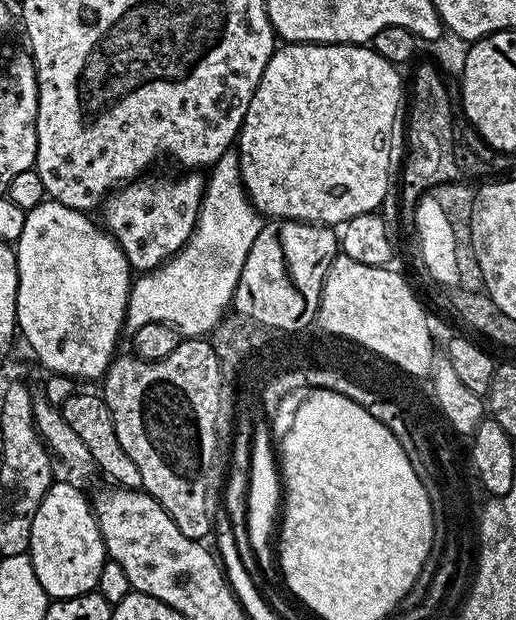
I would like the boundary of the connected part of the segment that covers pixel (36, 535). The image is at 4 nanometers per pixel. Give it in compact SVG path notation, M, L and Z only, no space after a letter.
M57 480L48 488L38 511L32 520L28 553L32 558L34 575L38 575L38 583L47 591L49 598L63 599L77 597L83 593L91 593L96 589L98 575L102 575L102 567L106 560L104 540L100 534L100 525L96 522L93 506L84 498L84 493L76 485L68 481Z

